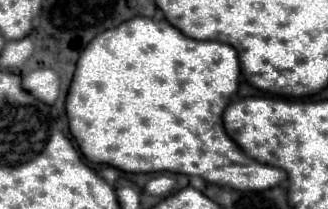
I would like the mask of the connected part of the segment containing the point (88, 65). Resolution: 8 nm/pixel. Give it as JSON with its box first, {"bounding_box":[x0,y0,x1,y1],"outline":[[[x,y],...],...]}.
{"bounding_box":[65,16,285,192],"outline":[[[137,16],[117,28],[109,28],[109,32],[101,32],[101,36],[95,36],[79,54],[65,100],[69,130],[89,162],[111,164],[133,174],[177,172],[199,176],[211,184],[231,186],[241,192],[267,190],[285,180],[285,172],[245,156],[223,130],[221,114],[229,104],[229,96],[237,90],[237,82],[239,60],[233,46],[223,42],[199,42],[183,36],[167,20],[153,22],[151,18]]]}

